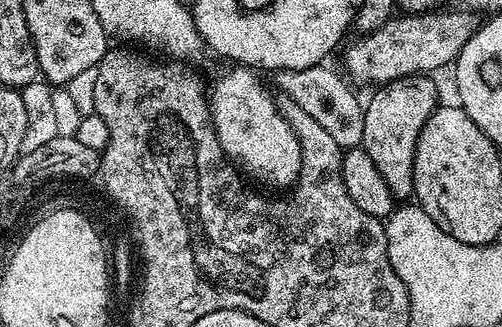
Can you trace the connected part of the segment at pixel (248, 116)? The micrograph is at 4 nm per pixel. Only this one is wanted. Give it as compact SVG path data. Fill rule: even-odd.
M230 66L223 76L218 76L208 88L210 117L214 122L214 133L223 153L239 169L254 172L262 184L271 184L278 190L286 190L296 183L302 169L302 151L298 135L282 117L279 101L270 97L262 85L259 73L250 66Z

